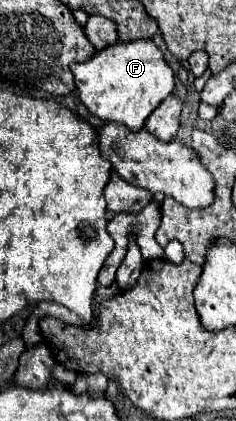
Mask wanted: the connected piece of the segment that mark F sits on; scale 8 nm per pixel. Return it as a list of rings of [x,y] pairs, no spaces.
[[[152,40],[116,42],[96,52],[88,62],[72,64],[70,70],[76,80],[78,96],[90,114],[106,122],[126,124],[130,130],[142,130],[148,116],[176,90],[174,72]]]

